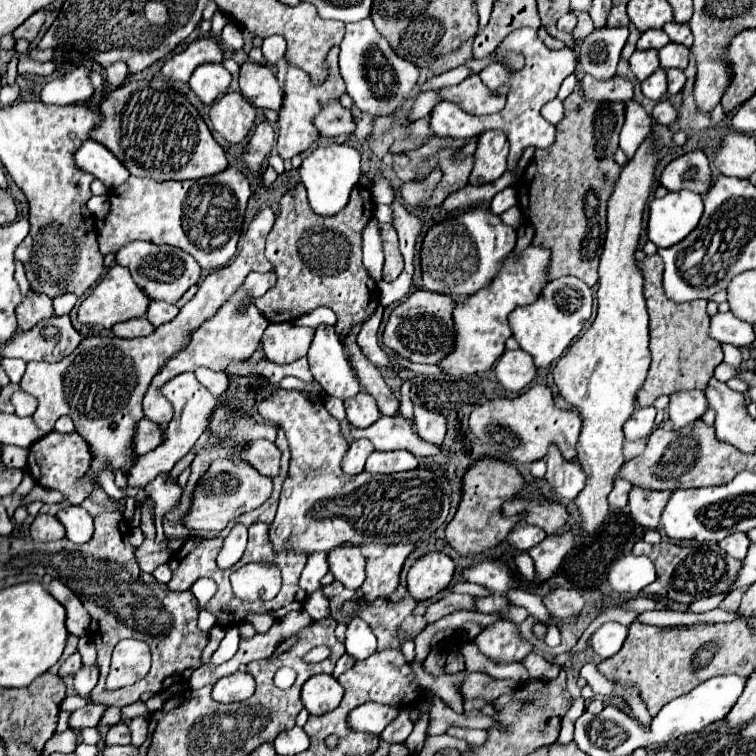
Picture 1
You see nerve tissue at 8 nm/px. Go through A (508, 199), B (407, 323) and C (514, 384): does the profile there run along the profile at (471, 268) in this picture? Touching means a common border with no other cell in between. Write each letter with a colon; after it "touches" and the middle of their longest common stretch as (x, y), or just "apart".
A: touches (493, 211)
B: touches (440, 293)
C: apart

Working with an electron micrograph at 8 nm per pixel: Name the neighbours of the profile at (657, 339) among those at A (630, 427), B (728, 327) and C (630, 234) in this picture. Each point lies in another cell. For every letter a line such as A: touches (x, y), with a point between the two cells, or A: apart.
A: touches (645, 405)
B: touches (711, 337)
C: touches (648, 331)

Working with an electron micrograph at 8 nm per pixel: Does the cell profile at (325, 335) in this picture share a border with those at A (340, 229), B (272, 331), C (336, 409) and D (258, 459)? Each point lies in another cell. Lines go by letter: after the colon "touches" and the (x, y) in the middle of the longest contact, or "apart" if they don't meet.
A: touches (337, 333)
B: touches (310, 343)
C: touches (335, 396)
D: apart

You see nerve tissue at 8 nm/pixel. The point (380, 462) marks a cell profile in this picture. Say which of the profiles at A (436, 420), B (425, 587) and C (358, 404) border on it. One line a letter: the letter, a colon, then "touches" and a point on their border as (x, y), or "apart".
A: apart
B: apart
C: apart

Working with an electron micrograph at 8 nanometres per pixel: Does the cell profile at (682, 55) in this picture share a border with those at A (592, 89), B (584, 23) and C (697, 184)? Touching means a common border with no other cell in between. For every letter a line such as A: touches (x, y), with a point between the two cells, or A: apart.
A: apart
B: apart
C: apart

